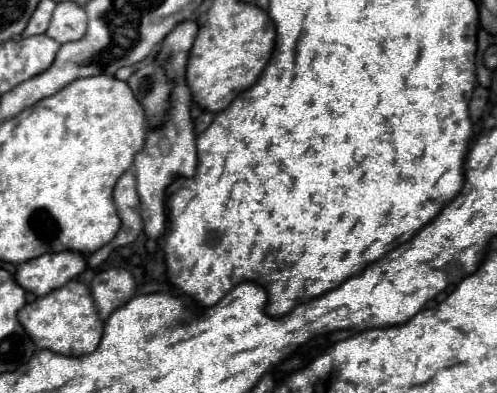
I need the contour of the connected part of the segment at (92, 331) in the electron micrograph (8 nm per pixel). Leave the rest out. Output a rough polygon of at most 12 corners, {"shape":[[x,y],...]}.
{"shape":[[77,279],[19,313],[39,349],[93,353],[103,321]]}

